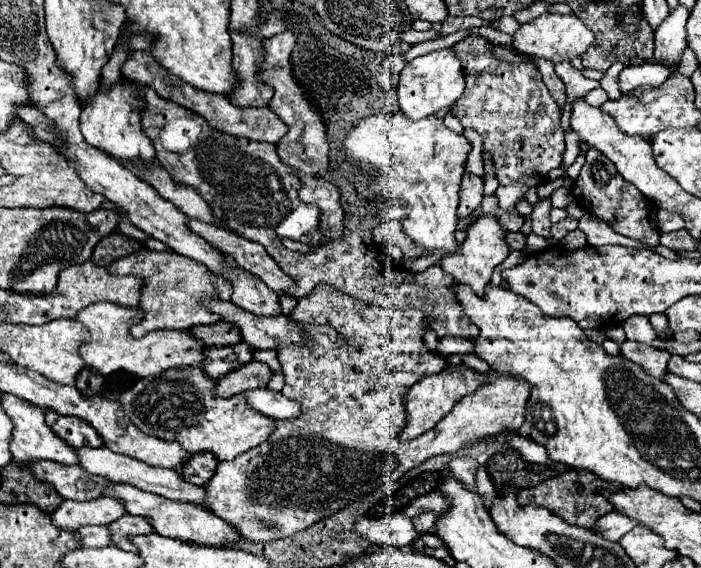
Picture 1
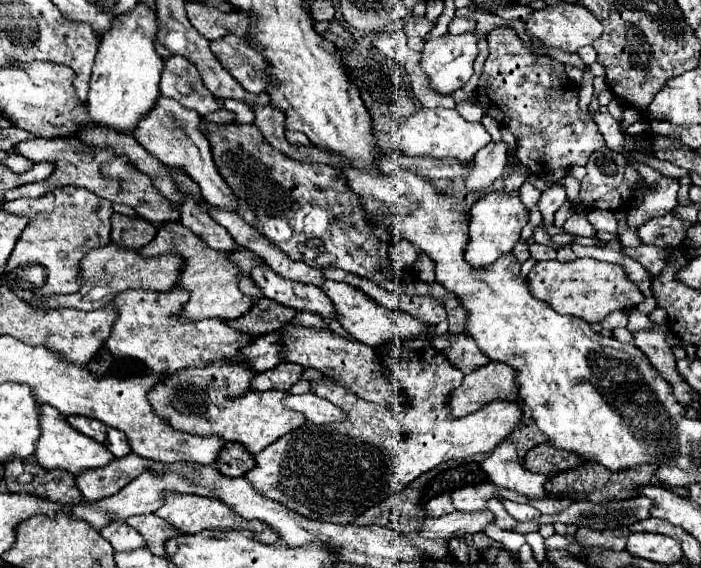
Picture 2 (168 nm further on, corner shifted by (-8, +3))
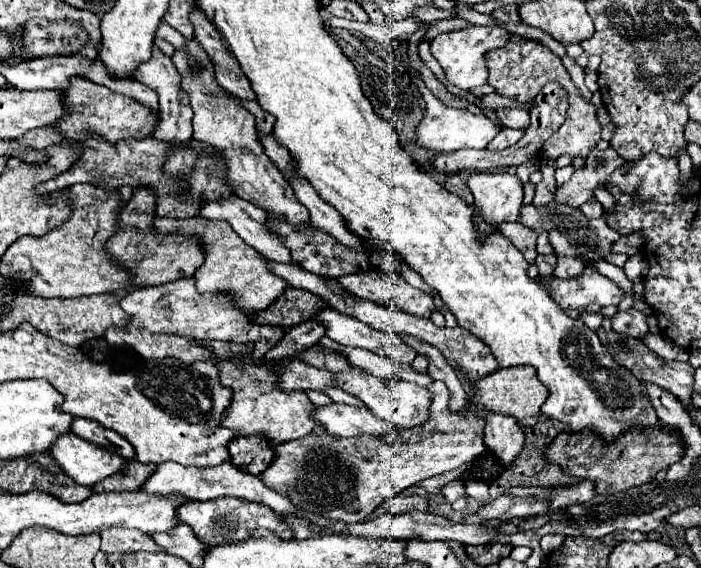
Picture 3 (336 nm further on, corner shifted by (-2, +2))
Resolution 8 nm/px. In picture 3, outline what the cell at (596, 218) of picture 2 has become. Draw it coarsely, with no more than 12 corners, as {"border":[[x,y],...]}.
{"border":[[588,200],[580,210],[588,218],[602,216],[602,204]]}

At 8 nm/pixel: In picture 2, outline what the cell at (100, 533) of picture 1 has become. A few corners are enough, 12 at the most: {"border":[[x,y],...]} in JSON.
{"border":[[110,523],[100,533],[114,551],[146,547],[126,523]]}

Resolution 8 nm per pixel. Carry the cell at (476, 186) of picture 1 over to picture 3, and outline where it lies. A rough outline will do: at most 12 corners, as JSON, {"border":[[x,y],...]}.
{"border":[[502,128],[490,142],[490,150],[502,150],[516,144],[524,130]]}

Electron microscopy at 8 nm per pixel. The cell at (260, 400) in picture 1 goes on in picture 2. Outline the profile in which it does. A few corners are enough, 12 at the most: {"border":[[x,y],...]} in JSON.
{"border":[[288,393],[282,405],[312,423],[332,423],[344,413],[314,393]]}

